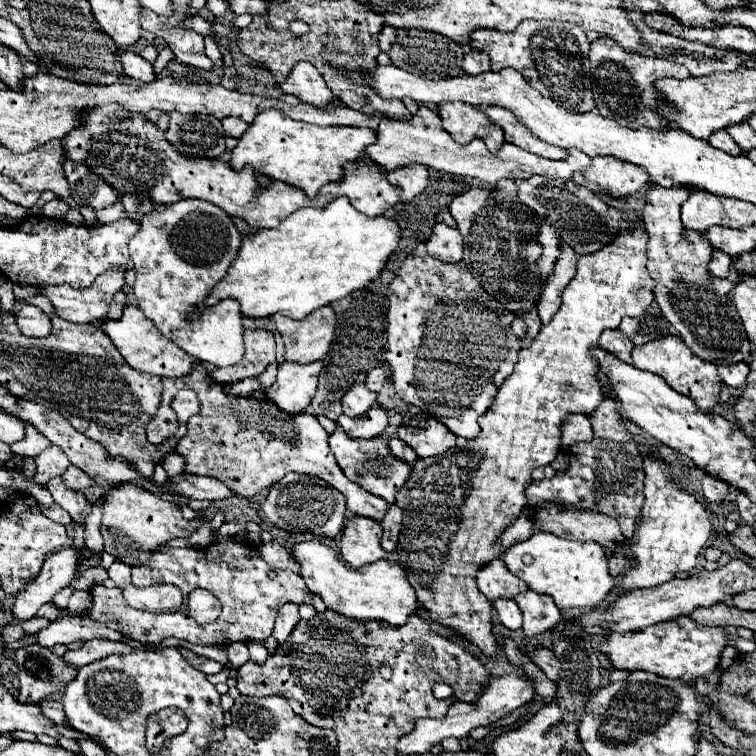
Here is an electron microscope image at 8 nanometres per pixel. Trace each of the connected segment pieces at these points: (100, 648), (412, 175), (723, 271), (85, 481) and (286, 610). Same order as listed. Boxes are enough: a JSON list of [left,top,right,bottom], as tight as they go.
[[63,639,133,667],[387,165,427,203],[709,249,733,277],[63,465,93,489],[273,605,301,645]]

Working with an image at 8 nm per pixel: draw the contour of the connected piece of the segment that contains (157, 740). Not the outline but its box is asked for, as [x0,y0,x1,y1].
[147,709,187,751]

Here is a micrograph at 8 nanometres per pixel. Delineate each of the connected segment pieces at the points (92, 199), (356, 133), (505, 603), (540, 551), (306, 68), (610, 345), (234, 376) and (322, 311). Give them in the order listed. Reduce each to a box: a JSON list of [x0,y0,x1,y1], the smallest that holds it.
[[63,159,119,211],[229,109,375,199],[493,599,523,631],[505,531,613,609],[281,61,335,107],[599,329,633,363],[211,331,275,383],[273,305,335,363]]

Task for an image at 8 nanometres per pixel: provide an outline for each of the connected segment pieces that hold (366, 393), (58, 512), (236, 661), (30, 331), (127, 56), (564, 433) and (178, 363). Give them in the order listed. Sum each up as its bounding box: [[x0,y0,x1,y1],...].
[[341,383,377,417],[41,505,71,525],[227,643,249,669],[17,305,51,337],[121,49,157,83],[561,415,593,447],[103,305,199,377]]

